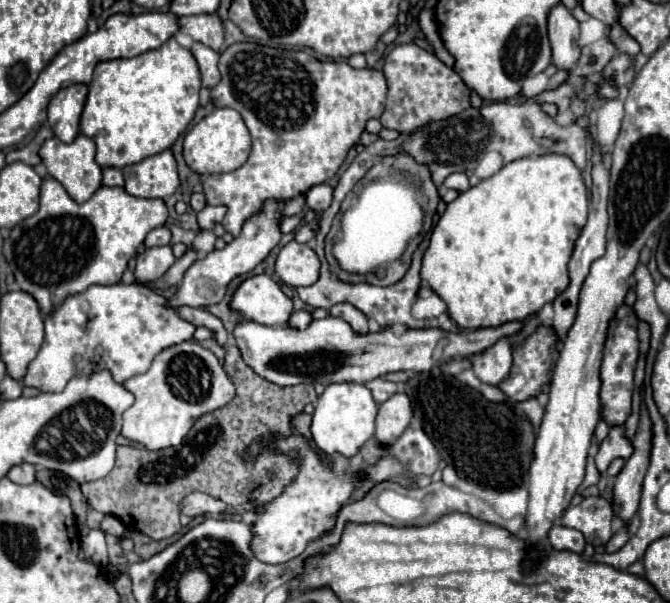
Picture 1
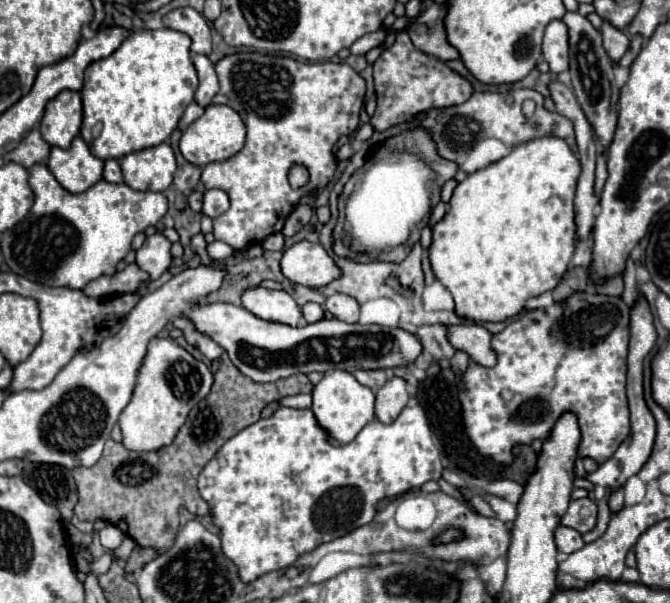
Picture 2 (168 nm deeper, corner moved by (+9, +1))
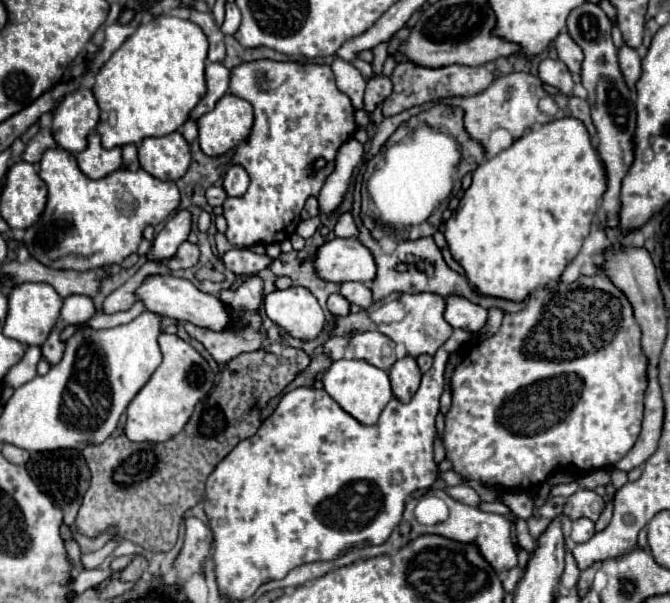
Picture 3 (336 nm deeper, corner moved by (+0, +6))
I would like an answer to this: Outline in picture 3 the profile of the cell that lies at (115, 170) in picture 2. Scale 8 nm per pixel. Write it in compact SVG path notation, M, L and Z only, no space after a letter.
M135 144L123 146L123 164L125 164L125 168L129 168L129 170L137 170L137 168L139 168L137 146L135 146Z

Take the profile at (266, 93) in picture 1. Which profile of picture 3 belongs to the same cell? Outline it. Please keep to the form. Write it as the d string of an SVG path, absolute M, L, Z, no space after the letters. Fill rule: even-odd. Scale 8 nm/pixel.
M255 60L237 66L231 72L231 94L245 98L255 108L255 130L245 144L237 146L231 164L241 164L251 178L247 192L239 198L227 198L223 202L223 216L227 220L227 240L237 248L249 248L253 244L275 244L291 238L301 222L301 210L309 196L317 196L327 174L333 170L333 160L339 146L353 136L355 118L353 106L347 94L335 86L335 76L329 66L297 64L297 62L273 62ZM317 158L325 158L327 166L319 174L311 174L311 166Z

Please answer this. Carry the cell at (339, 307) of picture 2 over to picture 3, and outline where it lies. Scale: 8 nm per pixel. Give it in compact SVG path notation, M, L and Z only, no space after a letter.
M343 282L341 284L341 294L351 302L367 310L373 304L373 294L371 288L363 282Z

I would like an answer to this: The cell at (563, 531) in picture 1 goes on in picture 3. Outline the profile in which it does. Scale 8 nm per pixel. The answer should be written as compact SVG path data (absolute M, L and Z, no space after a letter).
M579 518L573 522L571 540L573 542L587 542L595 534L595 524L589 518Z

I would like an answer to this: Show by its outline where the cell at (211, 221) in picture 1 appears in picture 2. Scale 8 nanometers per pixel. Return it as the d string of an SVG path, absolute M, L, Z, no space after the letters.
M208 189L204 193L204 203L202 203L202 215L210 217L210 219L216 219L218 215L222 215L226 209L228 209L230 201L228 201L228 195L220 189Z

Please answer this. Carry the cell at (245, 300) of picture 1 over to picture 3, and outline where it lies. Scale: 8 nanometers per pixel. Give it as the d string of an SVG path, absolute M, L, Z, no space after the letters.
M307 288L275 290L265 296L267 316L297 340L315 340L325 326L325 312Z

